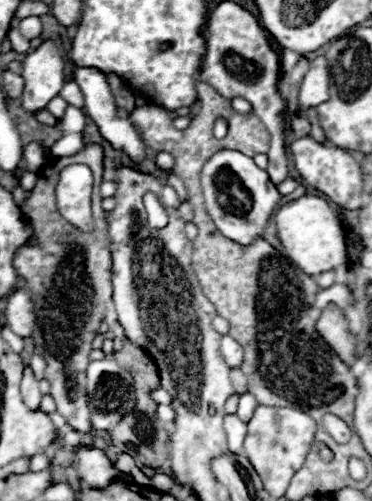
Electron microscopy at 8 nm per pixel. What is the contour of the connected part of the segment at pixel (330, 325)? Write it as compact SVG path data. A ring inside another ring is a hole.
M330 303L330 305L332 305L332 307L326 307L326 309L322 311L322 315L320 315L318 323L316 323L316 331L324 337L324 341L336 351L336 355L338 355L346 365L352 365L354 359L356 359L356 337L354 337L352 331L348 329L348 321L346 321L344 313L342 313L338 307L334 307L334 303Z

